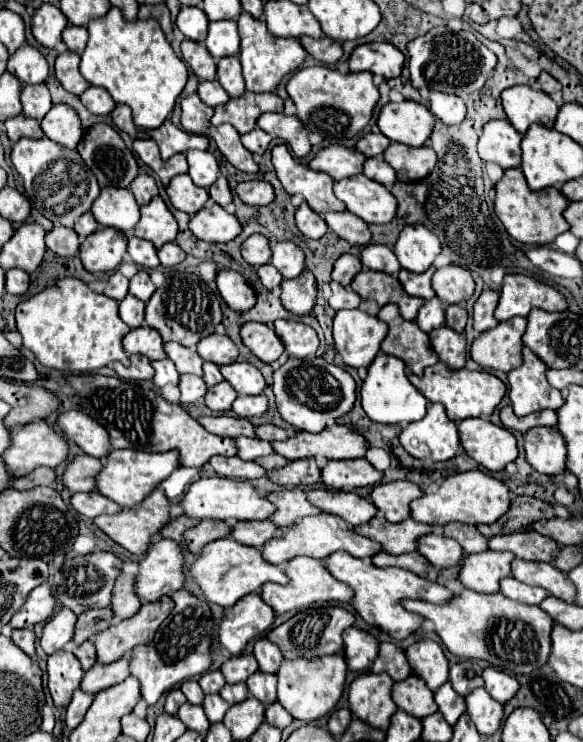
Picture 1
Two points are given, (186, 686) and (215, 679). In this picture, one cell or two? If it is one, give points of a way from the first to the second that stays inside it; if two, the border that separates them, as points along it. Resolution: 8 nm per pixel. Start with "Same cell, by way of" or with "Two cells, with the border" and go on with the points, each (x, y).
Two cells, with the border (197, 678), (199, 685), (201, 686), (203, 693), (205, 694)

